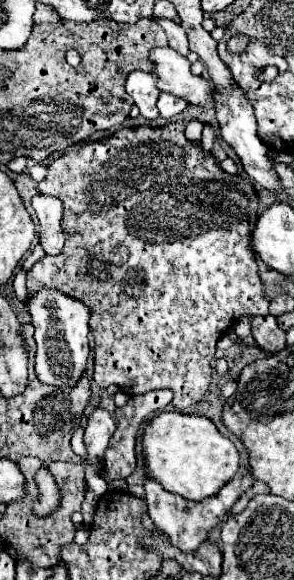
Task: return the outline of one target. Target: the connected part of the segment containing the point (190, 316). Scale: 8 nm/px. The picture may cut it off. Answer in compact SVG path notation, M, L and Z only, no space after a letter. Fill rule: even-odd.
M172 123L160 129L142 125L142 127L130 127L130 129L118 129L114 135L92 141L82 145L78 151L66 151L64 155L52 159L48 163L48 175L38 183L38 193L56 197L64 203L64 215L62 215L62 233L66 237L62 255L56 257L44 257L40 259L30 271L26 279L26 287L30 293L38 293L40 289L56 289L60 293L66 293L72 299L82 301L92 309L90 317L90 329L96 339L96 359L94 359L94 381L100 387L118 385L124 393L130 395L142 395L154 389L172 389L174 409L186 409L196 405L204 393L208 391L208 385L212 381L212 359L216 353L216 343L228 331L234 327L240 317L244 315L268 315L268 299L262 293L262 281L258 277L258 265L256 255L250 249L252 229L258 219L258 195L252 183L240 175L228 175L220 169L220 165L212 157L202 155L200 145L192 145L184 137L184 123Z

